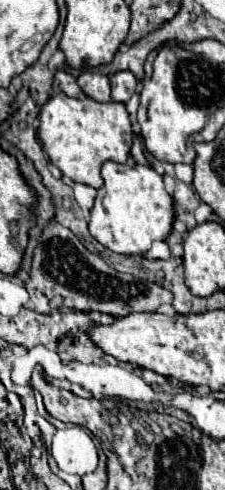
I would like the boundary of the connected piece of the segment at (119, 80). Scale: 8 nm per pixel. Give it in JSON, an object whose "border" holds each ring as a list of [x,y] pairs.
{"border":[[[118,71],[110,77],[112,83],[112,99],[126,103],[136,91],[136,77],[132,71]]]}

